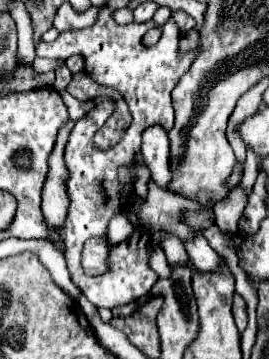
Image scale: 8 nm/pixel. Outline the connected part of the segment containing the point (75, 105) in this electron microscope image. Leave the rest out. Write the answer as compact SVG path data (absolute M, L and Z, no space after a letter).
M61 90L59 94L61 94L61 98L63 98L63 102L65 102L67 110L69 110L69 118L71 118L73 122L77 122L79 118L83 118L83 116L91 110L91 106L93 106L91 102L81 102L81 100L73 98L67 90Z

